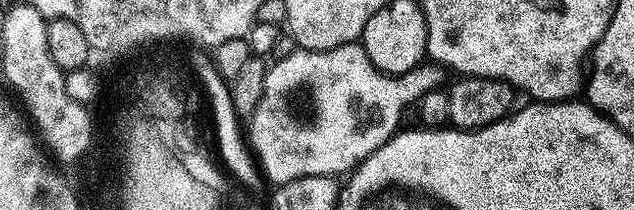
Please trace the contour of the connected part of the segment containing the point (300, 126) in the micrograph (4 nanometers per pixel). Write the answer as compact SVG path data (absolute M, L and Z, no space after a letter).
M358 42L346 43L337 49L329 49L328 51L304 51L300 49L293 53L289 53L289 57L276 59L268 66L267 76L265 77L265 89L261 93L261 101L257 101L257 109L249 117L249 123L251 123L249 143L253 148L254 158L261 168L262 174L266 176L266 178L268 175L268 177L275 182L275 185L291 183L295 179L309 177L310 175L339 177L339 174L341 174L340 176L342 176L344 173L350 172L356 165L362 163L363 160L368 159L378 147L388 143L392 135L396 134L397 128L400 126L398 123L403 119L403 110L405 110L410 103L411 106L418 104L419 98L425 93L436 90L436 88L442 84L439 82L442 81L443 75L445 76L444 68L431 61L420 63L419 66L413 68L412 71L405 73L401 77L387 75L384 71L378 71L377 68L375 68L373 61L369 61L365 49Z

